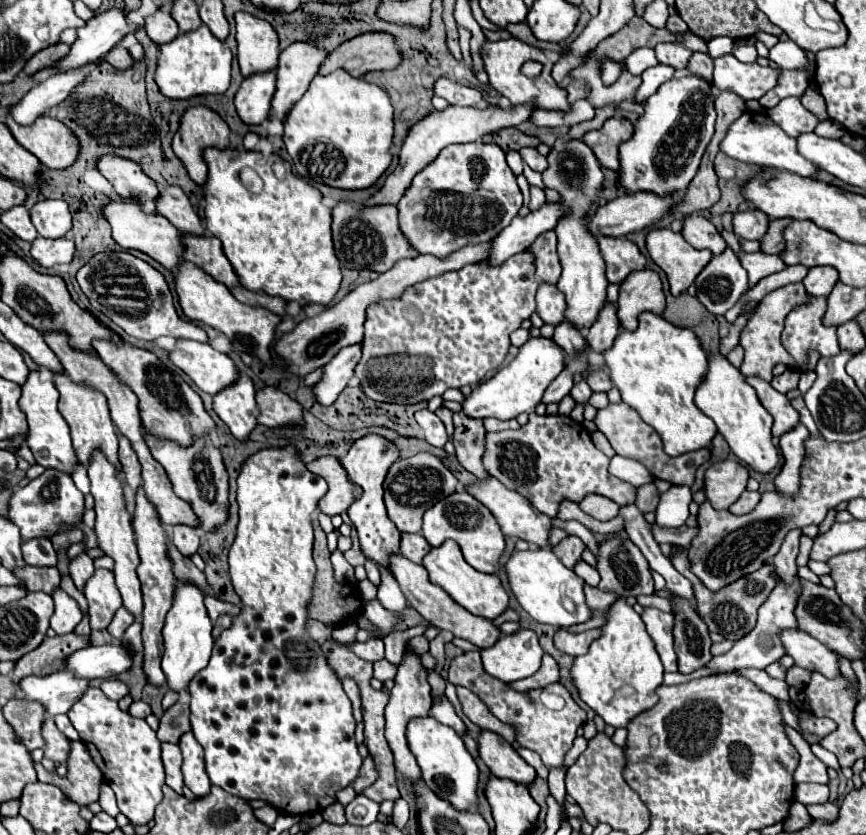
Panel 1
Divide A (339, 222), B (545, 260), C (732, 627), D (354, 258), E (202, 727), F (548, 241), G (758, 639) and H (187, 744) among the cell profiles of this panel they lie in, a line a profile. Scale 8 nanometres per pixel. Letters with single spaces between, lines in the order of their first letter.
A D
B F
C
E
G
H

